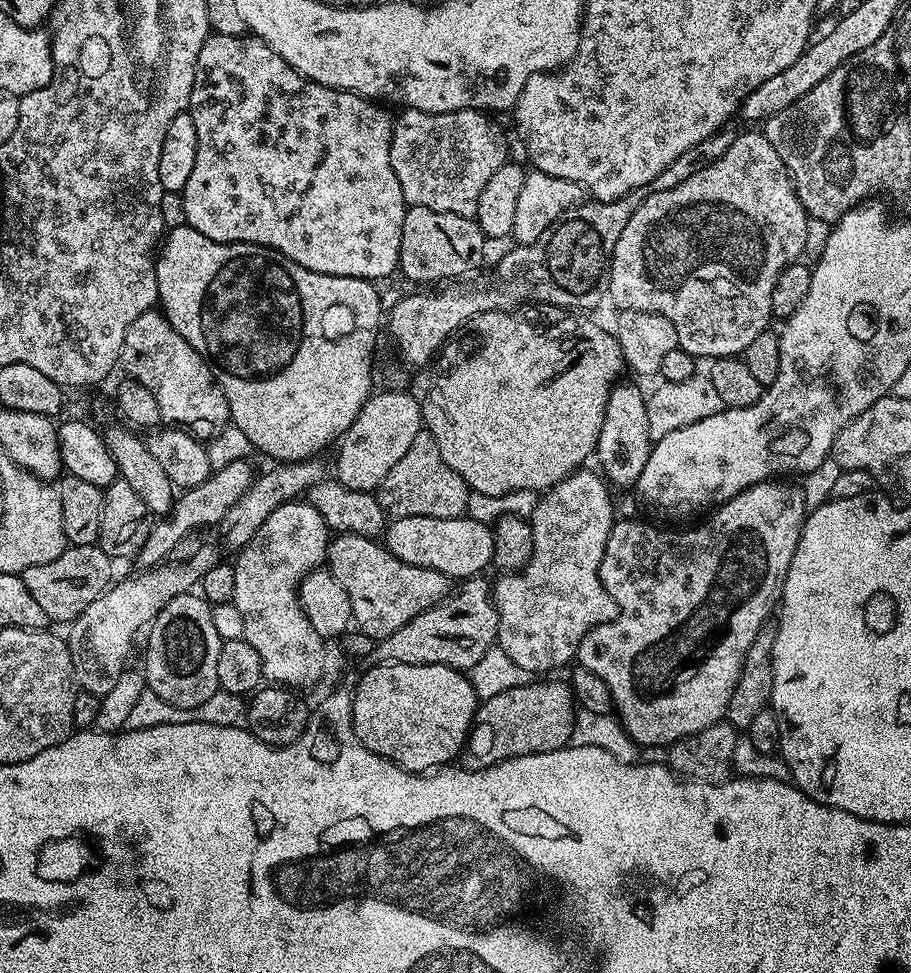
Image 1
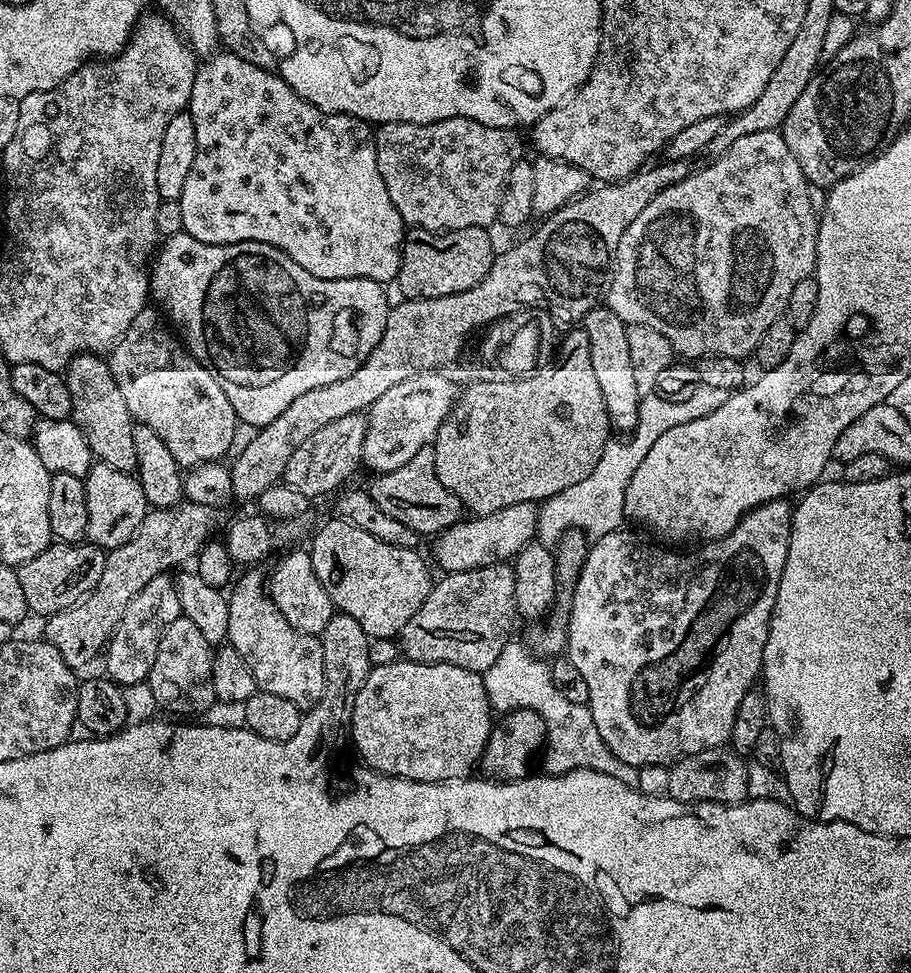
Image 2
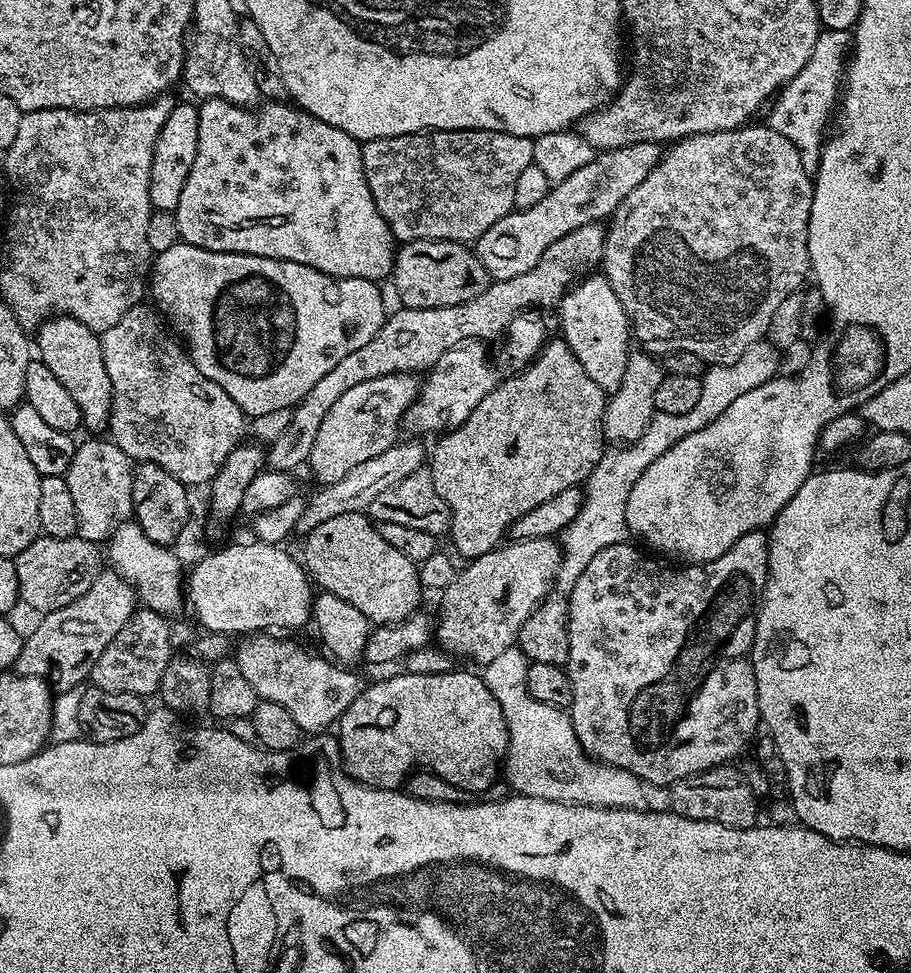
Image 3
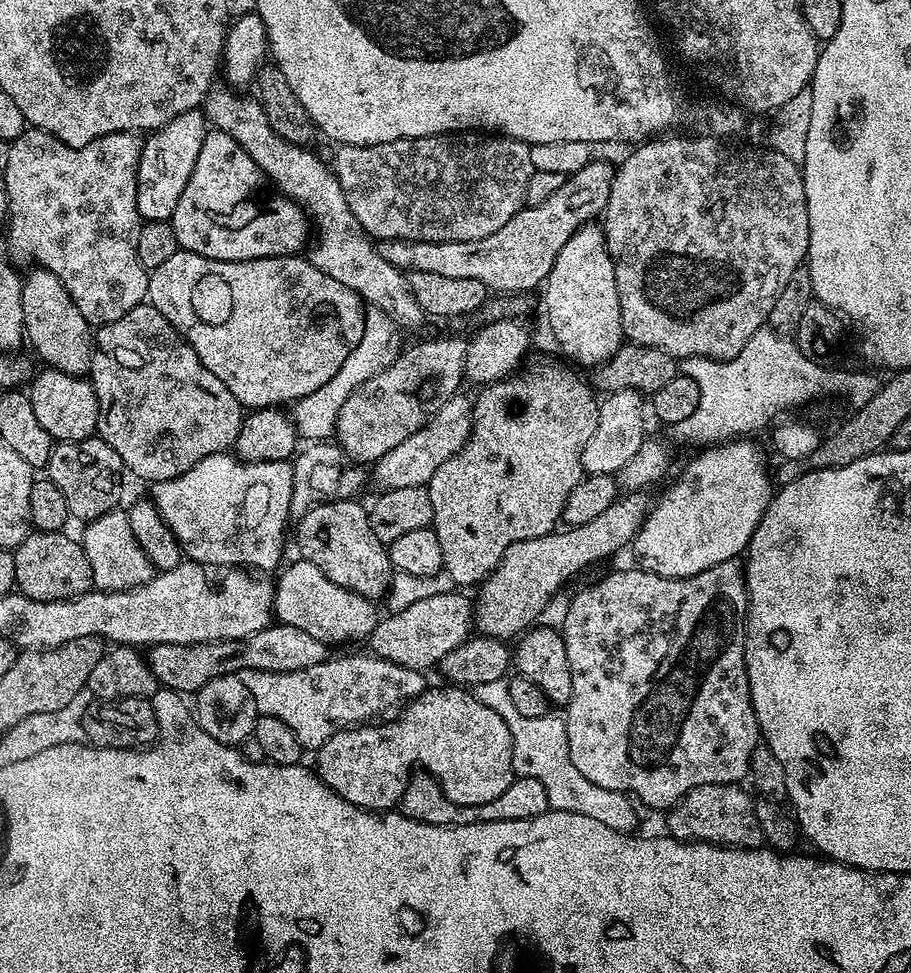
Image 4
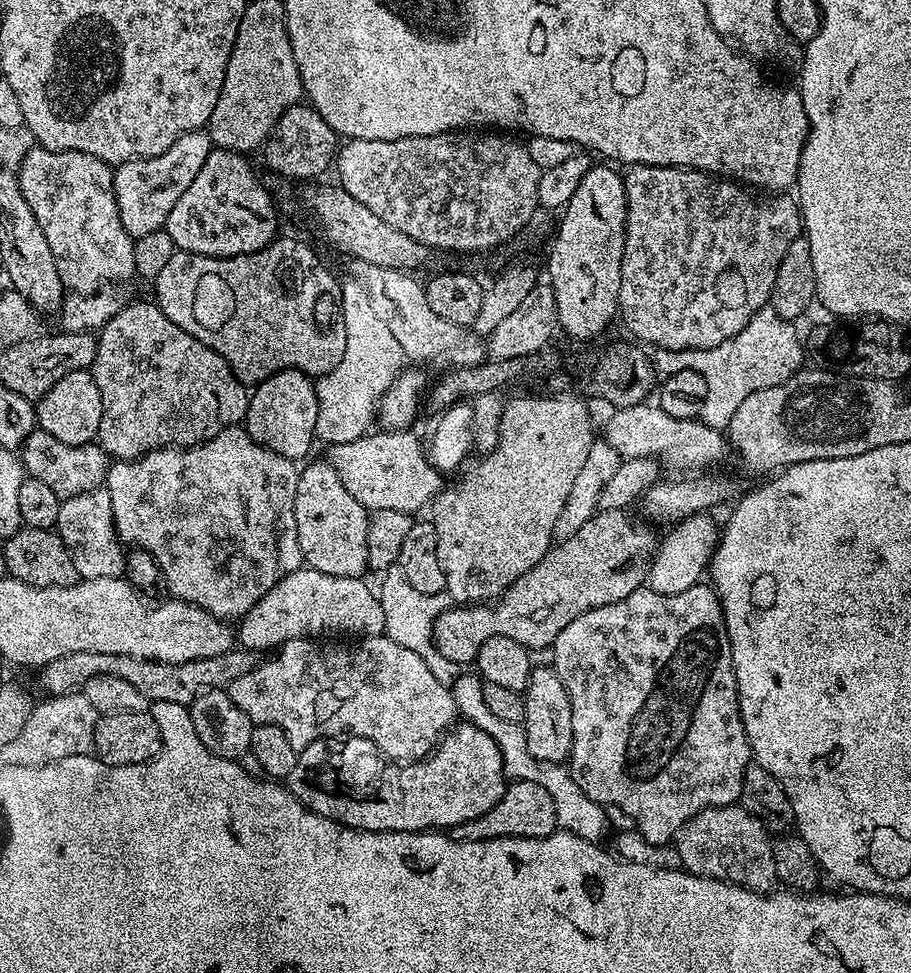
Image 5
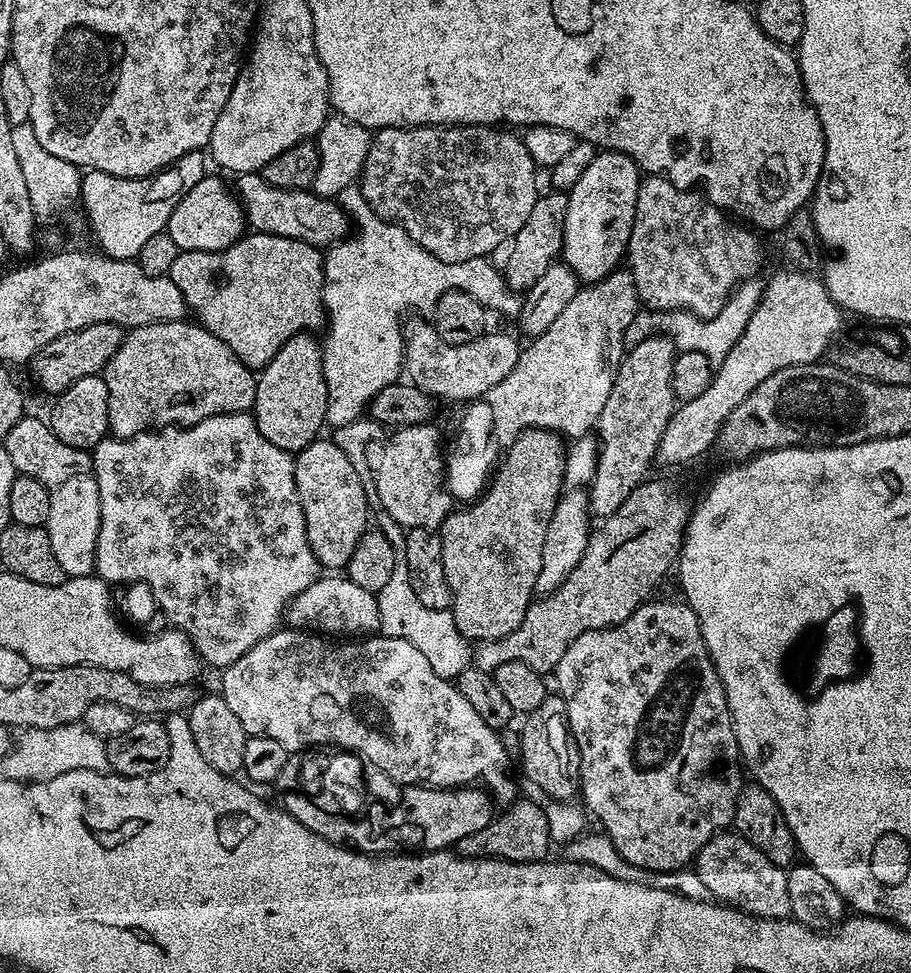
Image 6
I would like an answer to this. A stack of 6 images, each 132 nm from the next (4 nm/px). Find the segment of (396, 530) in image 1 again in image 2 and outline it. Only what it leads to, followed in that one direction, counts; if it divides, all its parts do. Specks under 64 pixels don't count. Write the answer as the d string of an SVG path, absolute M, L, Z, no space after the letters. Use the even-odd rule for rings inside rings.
M518 502L518 506L506 506L506 510L494 514L459 520L431 541L431 559L434 564L436 559L440 572L444 574L511 562L526 545L536 540L539 513L536 504Z

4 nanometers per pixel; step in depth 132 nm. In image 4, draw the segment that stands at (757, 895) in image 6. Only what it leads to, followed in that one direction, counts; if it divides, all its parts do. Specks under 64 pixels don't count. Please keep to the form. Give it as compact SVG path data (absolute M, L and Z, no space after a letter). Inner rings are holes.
M711 784L698 786L667 809L667 835L674 840L721 844L724 848L758 848L764 844L762 826L756 821L753 797L743 792L740 784Z

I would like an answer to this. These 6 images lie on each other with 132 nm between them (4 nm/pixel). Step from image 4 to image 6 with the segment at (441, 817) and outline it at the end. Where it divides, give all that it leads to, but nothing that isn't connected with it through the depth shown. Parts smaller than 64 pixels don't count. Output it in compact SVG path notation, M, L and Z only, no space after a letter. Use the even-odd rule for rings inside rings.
M517 798L503 809L501 814L493 815L492 821L482 830L462 838L454 845L457 856L466 858L490 858L491 860L509 860L510 862L538 862L549 859L548 848L553 847L550 838L550 826L546 826L546 814L539 804L527 798Z

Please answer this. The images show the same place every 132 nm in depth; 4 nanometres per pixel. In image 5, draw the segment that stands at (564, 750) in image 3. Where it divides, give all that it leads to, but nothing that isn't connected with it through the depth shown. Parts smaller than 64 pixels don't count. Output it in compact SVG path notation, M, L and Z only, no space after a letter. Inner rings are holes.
M461 671L460 677L451 684L452 697L457 713L467 723L478 726L480 730L486 730L494 742L498 742L498 748L502 750L502 760L504 762L504 775L509 781L529 780L538 782L550 793L550 798L554 798L554 810L556 811L557 825L565 832L578 834L578 838L586 838L593 842L603 841L604 831L608 828L608 816L605 805L594 802L586 794L582 794L582 786L574 782L571 771L564 764L551 764L536 760L530 754L526 746L526 734L520 724L505 722L498 718L494 711L486 706L485 695L483 694L484 680L475 671ZM605 812L605 813L604 813Z

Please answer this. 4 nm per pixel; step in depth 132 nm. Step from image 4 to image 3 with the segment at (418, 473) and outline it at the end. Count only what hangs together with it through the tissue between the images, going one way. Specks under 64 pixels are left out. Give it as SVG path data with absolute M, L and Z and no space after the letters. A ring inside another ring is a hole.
M403 442L387 448L375 458L354 466L353 469L338 482L321 485L316 497L305 505L302 518L297 524L297 531L302 534L312 532L314 529L326 522L327 519L336 518L341 514L350 514L367 511L370 502L374 502L383 490L390 489L395 483L408 478L414 470L423 467L426 460L426 448L418 442Z

